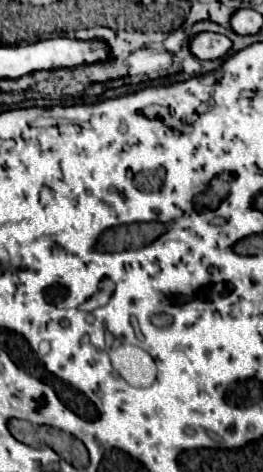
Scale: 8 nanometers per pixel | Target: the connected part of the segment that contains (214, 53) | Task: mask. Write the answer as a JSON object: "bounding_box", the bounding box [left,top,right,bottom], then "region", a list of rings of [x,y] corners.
{"bounding_box":[191,32,233,60],"region":[[[201,32],[191,40],[191,52],[199,60],[217,60],[223,58],[231,50],[233,42],[223,34],[213,32]]]}

